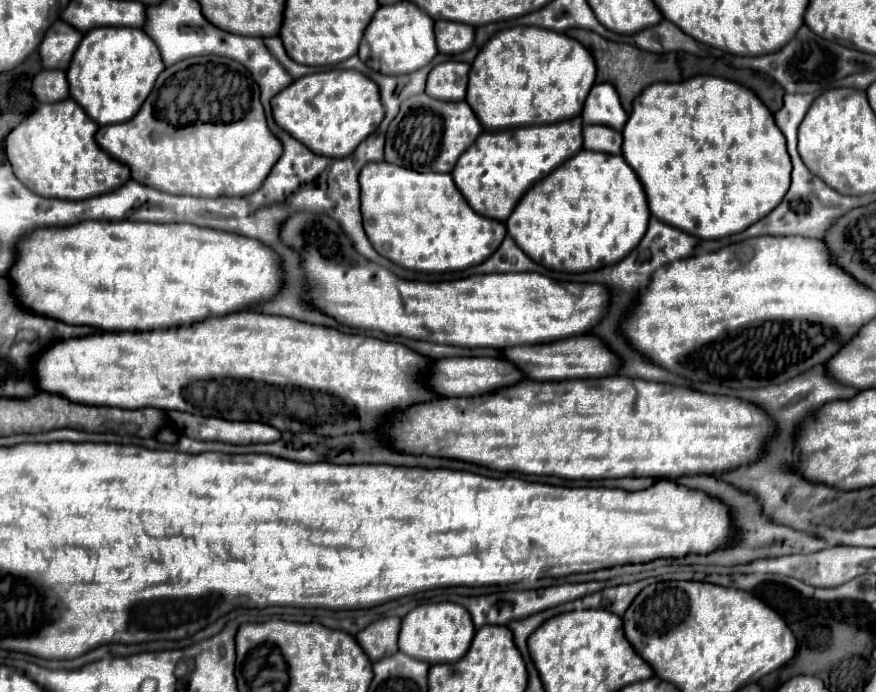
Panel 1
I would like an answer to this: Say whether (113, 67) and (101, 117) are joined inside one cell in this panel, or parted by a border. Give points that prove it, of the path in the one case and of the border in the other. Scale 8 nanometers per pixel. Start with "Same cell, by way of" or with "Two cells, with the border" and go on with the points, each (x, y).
Same cell, by way of (103, 77), (109, 113)

